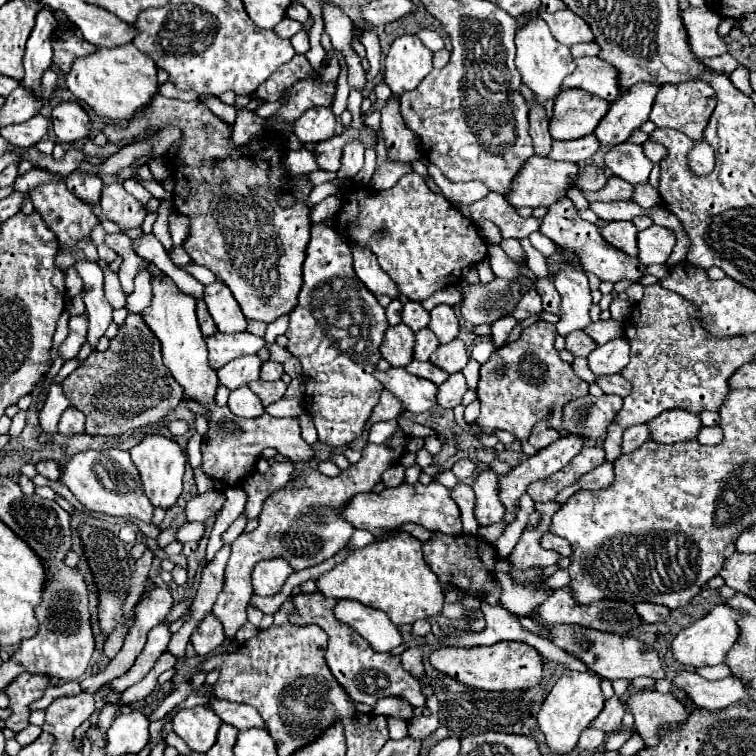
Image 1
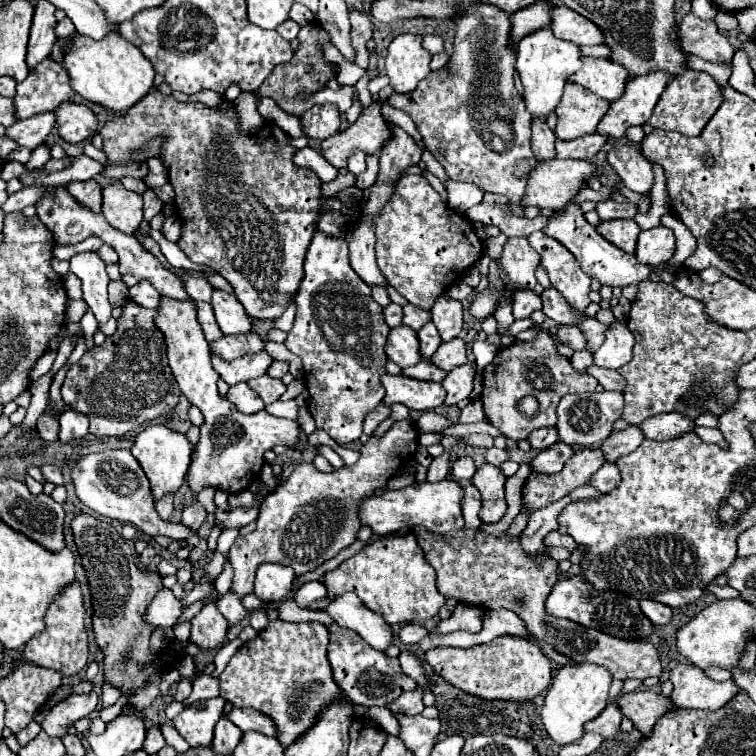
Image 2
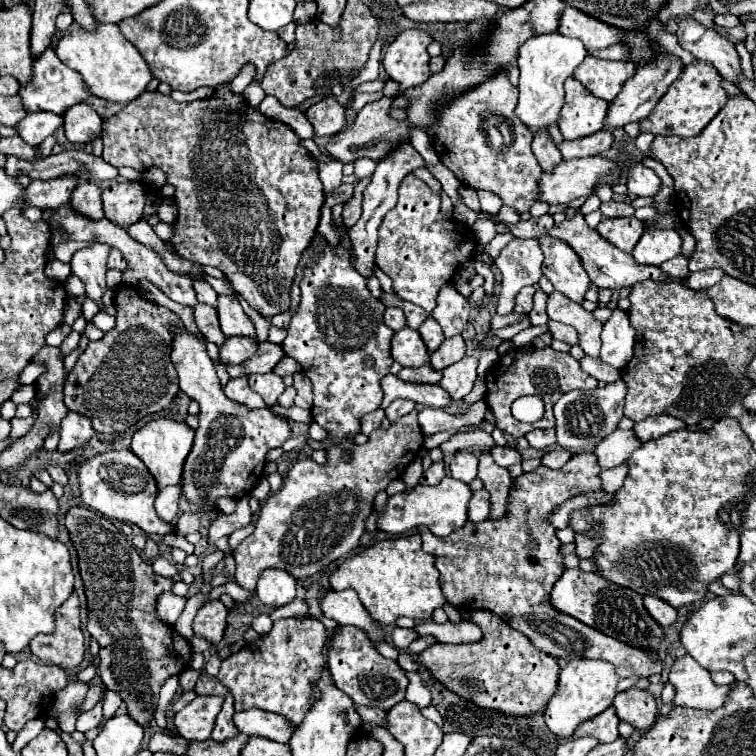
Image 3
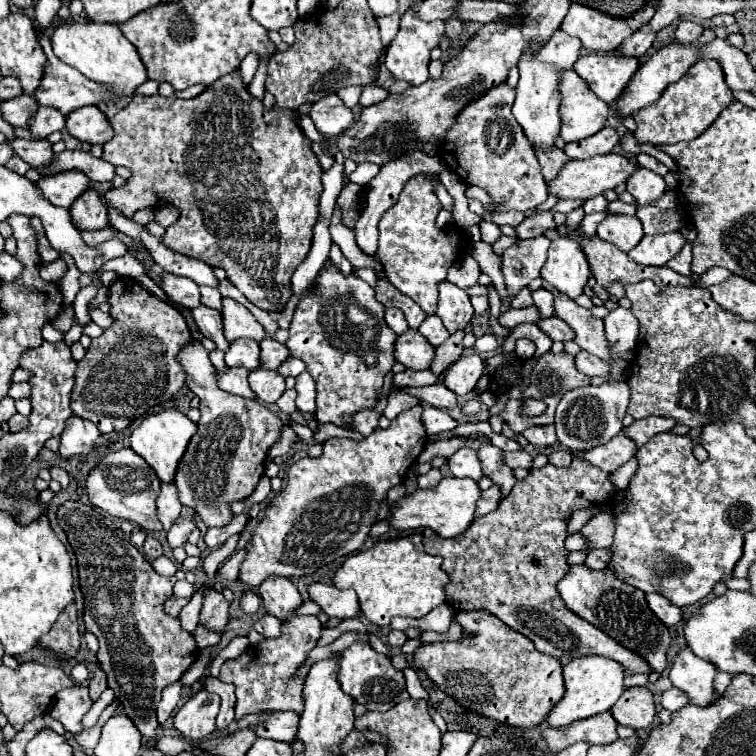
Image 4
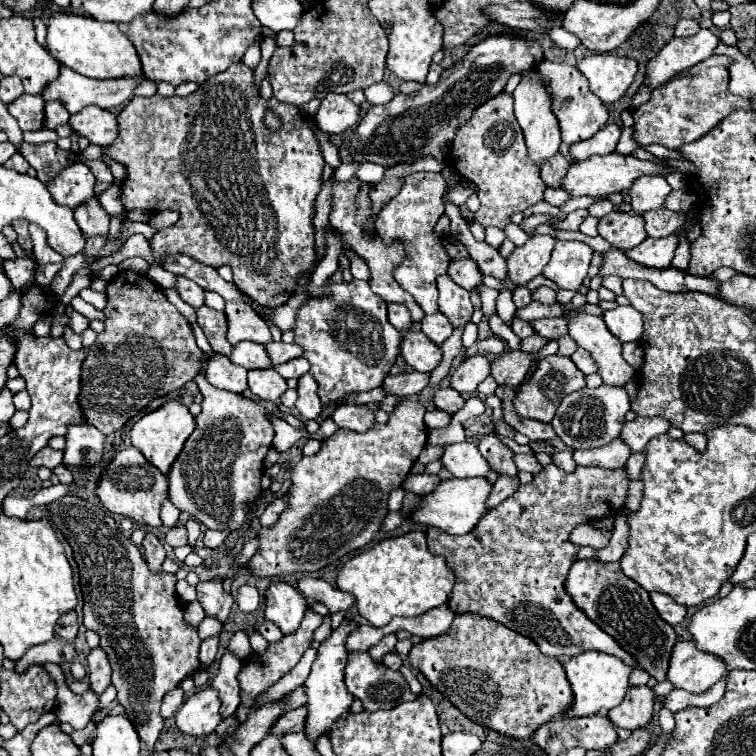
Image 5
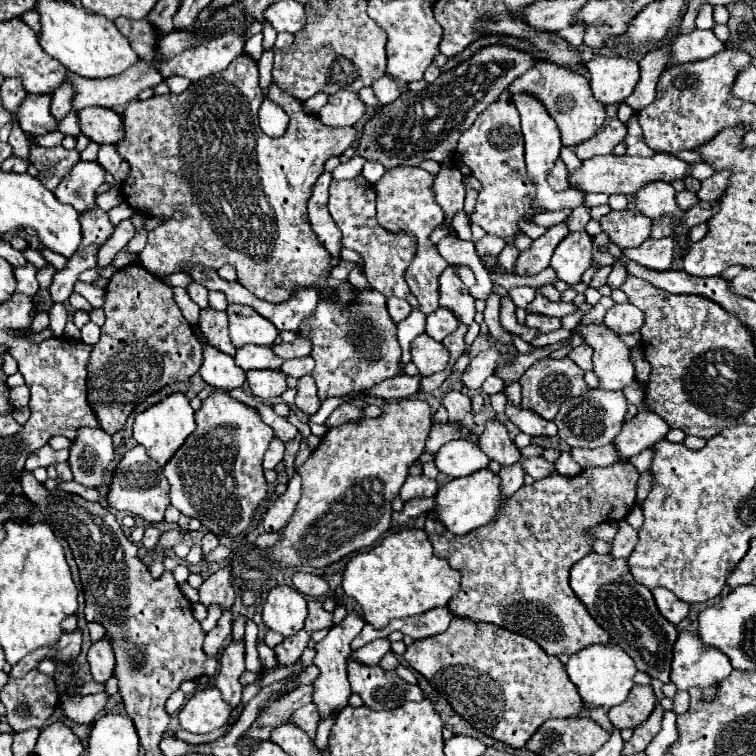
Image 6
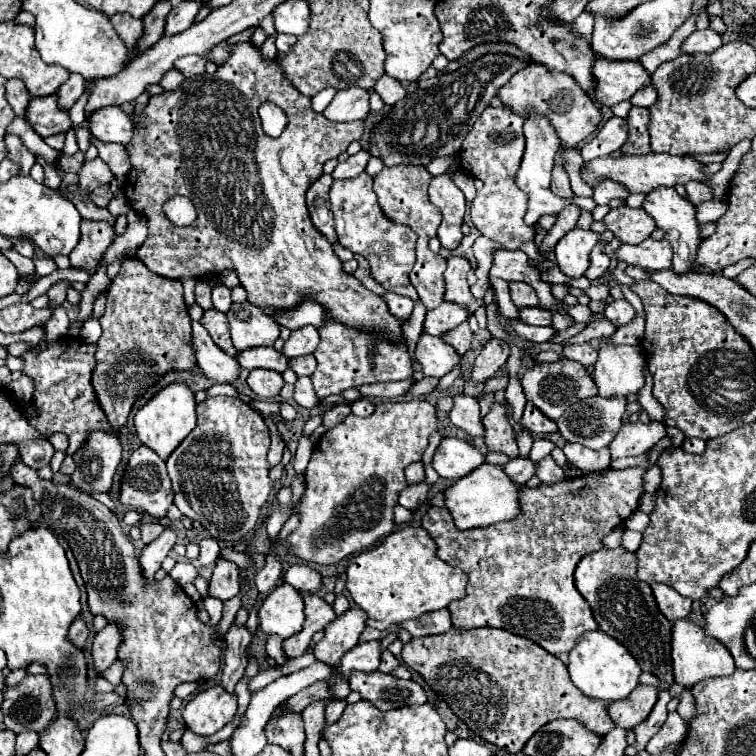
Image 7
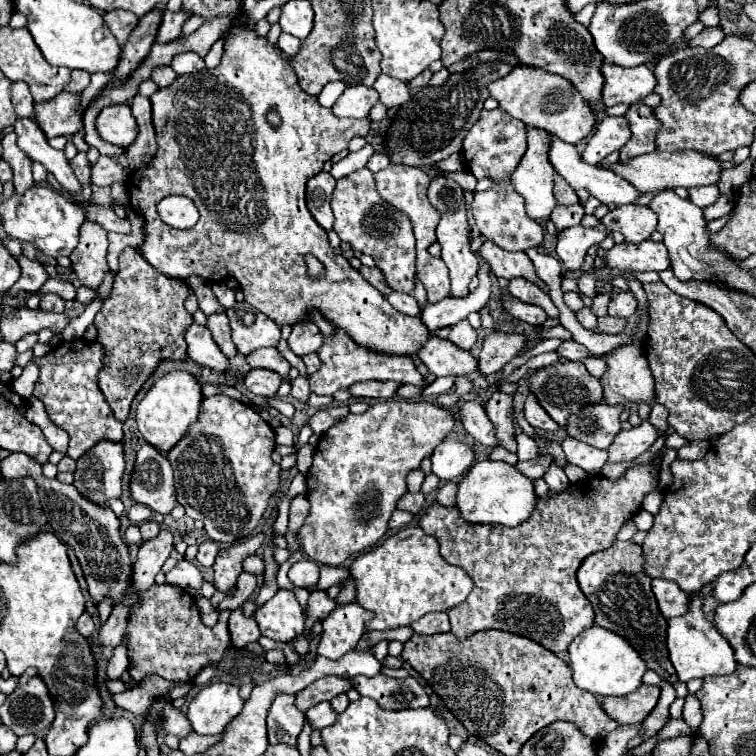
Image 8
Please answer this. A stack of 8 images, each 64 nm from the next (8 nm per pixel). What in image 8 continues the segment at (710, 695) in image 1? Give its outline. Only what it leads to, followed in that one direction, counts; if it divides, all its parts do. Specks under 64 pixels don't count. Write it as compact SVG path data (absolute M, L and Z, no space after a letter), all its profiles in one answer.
M700 592L690 594L688 612L684 616L668 620L666 648L670 652L670 660L676 668L676 674L682 682L690 682L692 678L706 678L712 674L732 674L732 670L736 668L734 650L722 636L722 632L706 618Z

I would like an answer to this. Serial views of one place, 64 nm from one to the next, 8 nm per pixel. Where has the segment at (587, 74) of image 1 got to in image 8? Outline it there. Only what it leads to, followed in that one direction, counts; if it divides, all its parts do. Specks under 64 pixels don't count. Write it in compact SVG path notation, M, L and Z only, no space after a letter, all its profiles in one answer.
M606 62L602 64L602 74L604 74L602 100L606 106L638 104L656 88L656 76L646 66L622 68Z

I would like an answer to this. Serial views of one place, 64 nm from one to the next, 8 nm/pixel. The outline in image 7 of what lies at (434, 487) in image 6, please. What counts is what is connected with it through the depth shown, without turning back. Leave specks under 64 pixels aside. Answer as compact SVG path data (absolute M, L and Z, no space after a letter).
M426 482L422 484L414 484L414 486L406 486L402 492L400 492L400 506L408 508L408 510L418 510L418 506L426 500L430 492L430 486Z

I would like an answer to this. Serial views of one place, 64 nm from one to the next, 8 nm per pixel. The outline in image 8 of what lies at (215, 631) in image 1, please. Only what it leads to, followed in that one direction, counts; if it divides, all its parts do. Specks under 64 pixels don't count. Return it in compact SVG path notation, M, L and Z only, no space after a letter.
M256 534L250 540L242 542L240 546L230 546L230 548L222 548L216 556L214 562L214 586L216 590L228 592L234 584L238 574L242 572L242 562L244 558L248 558L250 554L256 554L256 550L262 546L264 542L264 534Z

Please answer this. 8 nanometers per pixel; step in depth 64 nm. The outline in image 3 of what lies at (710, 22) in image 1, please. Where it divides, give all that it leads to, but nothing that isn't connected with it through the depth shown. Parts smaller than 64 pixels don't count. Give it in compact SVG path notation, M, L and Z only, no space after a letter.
M690 16L680 20L676 36L684 50L692 52L698 60L712 62L724 80L730 84L740 82L740 56L728 38L720 36L712 28L702 26Z

